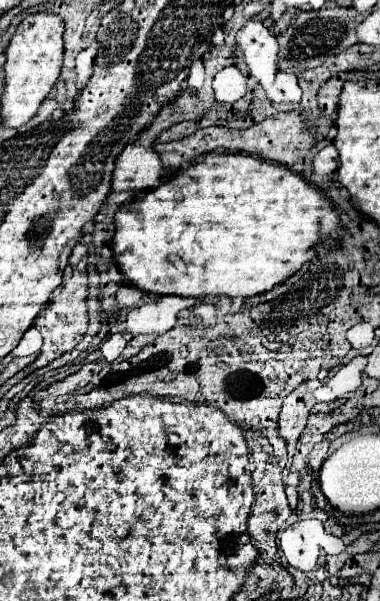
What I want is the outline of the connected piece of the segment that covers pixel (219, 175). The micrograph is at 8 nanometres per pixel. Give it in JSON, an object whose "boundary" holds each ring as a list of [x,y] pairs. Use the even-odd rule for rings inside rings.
{"boundary":[[[207,153],[203,161],[191,163],[189,169],[177,171],[173,177],[163,181],[159,187],[147,191],[139,199],[129,201],[125,207],[121,207],[115,213],[115,233],[113,233],[113,239],[111,239],[111,251],[113,251],[113,259],[115,259],[115,265],[119,267],[119,271],[125,277],[129,277],[129,281],[135,287],[139,287],[141,291],[145,291],[145,293],[179,295],[179,297],[195,297],[195,299],[199,299],[199,297],[215,297],[215,295],[251,297],[251,295],[257,295],[257,293],[273,289],[275,285],[279,285],[285,279],[289,279],[295,271],[299,271],[301,265],[313,257],[313,255],[305,255],[305,253],[313,245],[317,245],[321,241],[323,227],[339,229],[341,223],[339,223],[337,213],[333,211],[329,201],[315,187],[311,187],[301,175],[293,173],[289,167],[277,165],[277,163],[269,163],[269,161],[263,161],[259,157],[245,155],[245,153]]]}

